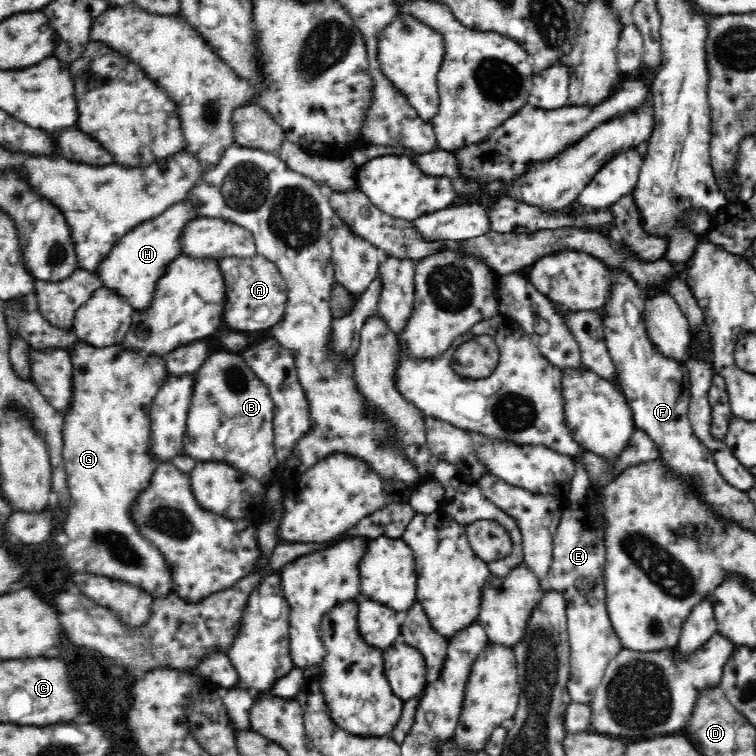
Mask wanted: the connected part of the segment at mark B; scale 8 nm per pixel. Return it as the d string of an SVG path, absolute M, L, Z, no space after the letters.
M222 350L208 358L196 372L192 406L188 412L188 430L184 438L184 454L197 461L226 463L246 471L264 484L270 484L279 472L274 442L274 401L268 385L254 373L239 352Z

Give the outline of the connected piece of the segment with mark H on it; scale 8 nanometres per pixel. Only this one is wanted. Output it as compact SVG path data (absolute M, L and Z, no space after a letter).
M180 201L170 206L156 218L136 226L123 237L106 261L95 271L103 285L123 297L134 312L148 312L157 294L158 280L166 274L166 266L183 255L183 237L187 225L198 218L192 201Z

